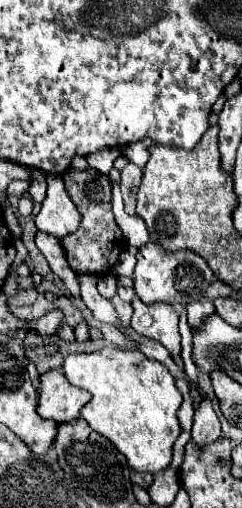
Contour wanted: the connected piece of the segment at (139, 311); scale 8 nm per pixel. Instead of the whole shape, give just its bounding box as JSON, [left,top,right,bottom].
[131,297,183,371]

